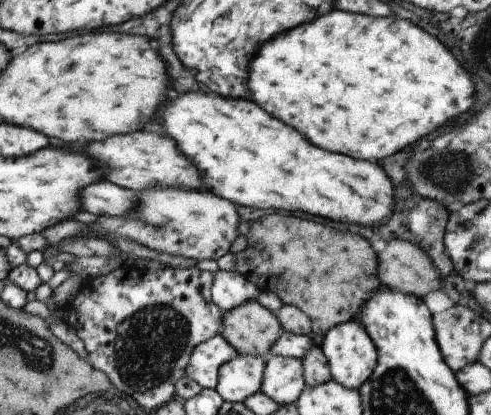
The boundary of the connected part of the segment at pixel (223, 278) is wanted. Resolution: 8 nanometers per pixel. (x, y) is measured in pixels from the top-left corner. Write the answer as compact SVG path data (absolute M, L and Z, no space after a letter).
M219 270L212 275L210 298L218 306L218 310L222 310L222 313L228 312L244 302L256 301L259 294L260 290L236 271Z

